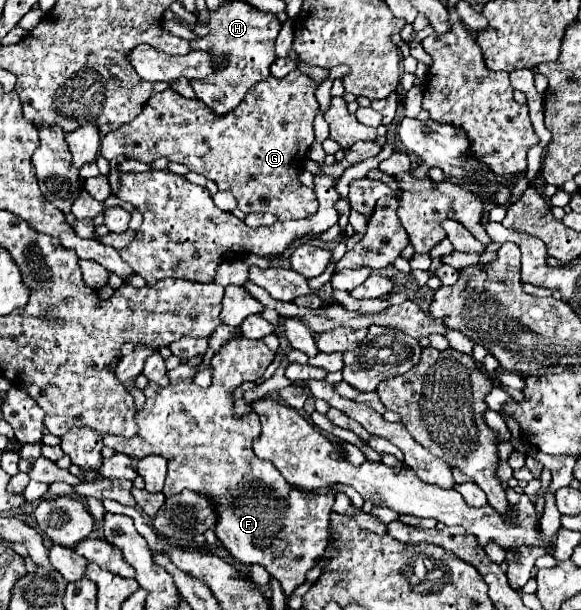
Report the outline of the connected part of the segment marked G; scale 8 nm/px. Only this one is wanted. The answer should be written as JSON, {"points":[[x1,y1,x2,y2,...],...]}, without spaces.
{"points":[[299,69,291,71,287,79,267,77,251,87,245,99,227,115,215,115,205,103,199,103,197,99,183,99,179,93,165,89,147,101,147,107,143,107,143,113,135,121,119,127,119,131,107,133,101,139,101,155,107,161,117,157,135,157,143,163,153,163,159,157,167,157,169,161,187,165,189,171,211,179,219,191,233,193,243,213,273,213,279,221,303,219,317,211,313,189,307,189,299,181,299,171,311,143,315,141,313,119,319,113,319,103,315,99,317,87,319,85]]}

